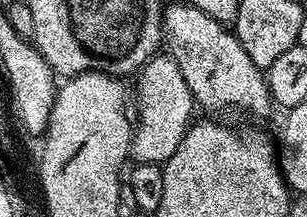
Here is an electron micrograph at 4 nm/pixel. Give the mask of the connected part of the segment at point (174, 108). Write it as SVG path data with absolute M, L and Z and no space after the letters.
M155 54L147 64L142 65L136 79L138 116L136 112L130 137L130 156L140 164L163 165L168 158L172 158L172 154L176 154L176 146L180 146L195 119L194 95L188 90L188 82L184 82L184 74L180 74L180 66L176 66L169 54Z

